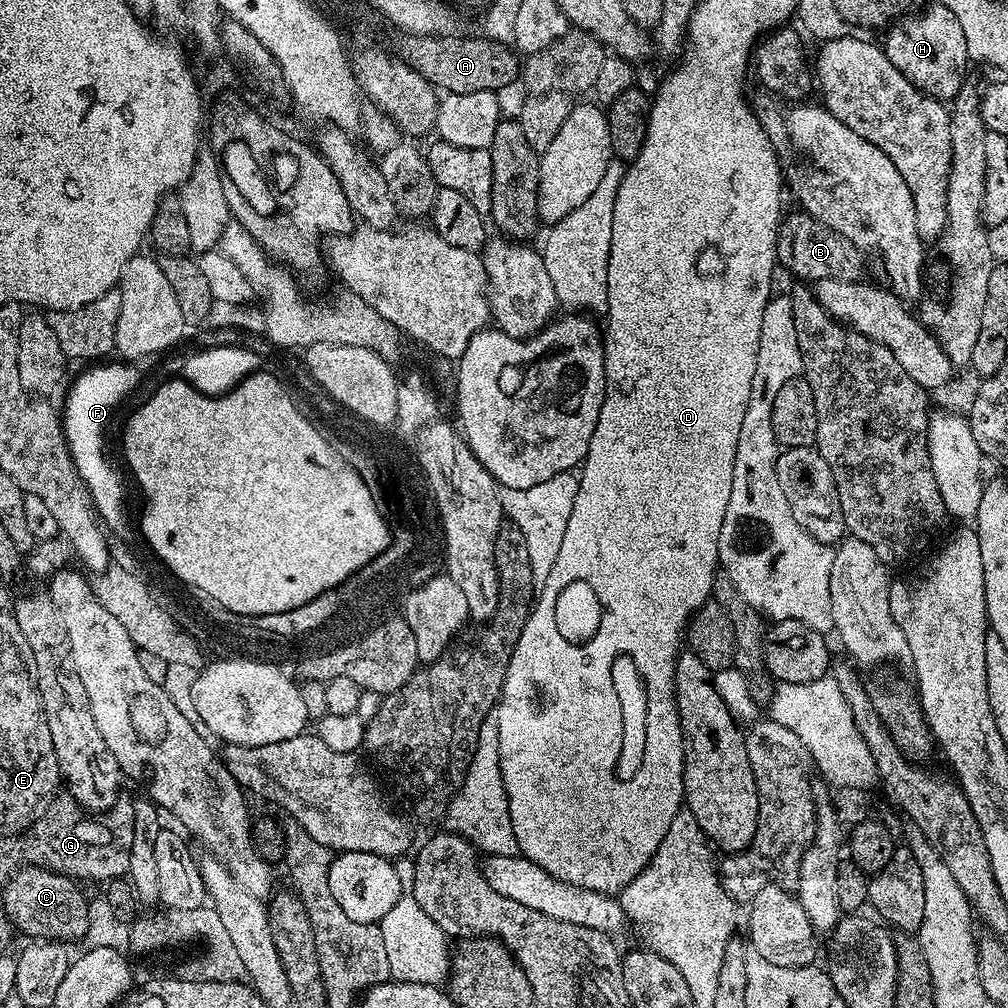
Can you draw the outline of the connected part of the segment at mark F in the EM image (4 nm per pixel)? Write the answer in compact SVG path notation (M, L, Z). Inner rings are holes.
M157 354L145 356L143 360L135 362L119 363L92 366L75 377L66 392L68 405L65 406L62 417L64 434L68 437L68 448L72 451L72 460L76 463L80 479L88 489L107 531L117 537L126 532L126 522L120 512L118 480L104 464L102 452L114 448L120 440L118 430L136 420L138 414L144 412L146 402L153 402L154 381L165 379L162 366L166 360L163 355ZM104 366L105 368L100 368Z

